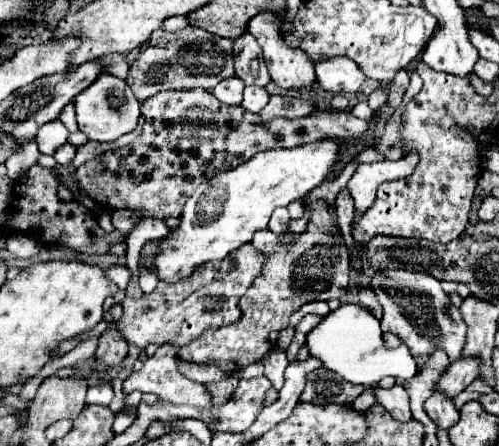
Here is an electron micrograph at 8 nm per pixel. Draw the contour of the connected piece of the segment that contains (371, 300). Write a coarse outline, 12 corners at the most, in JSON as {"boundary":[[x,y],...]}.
{"boundary":[[359,289],[361,305],[367,307],[377,319],[383,309],[371,289]]}

